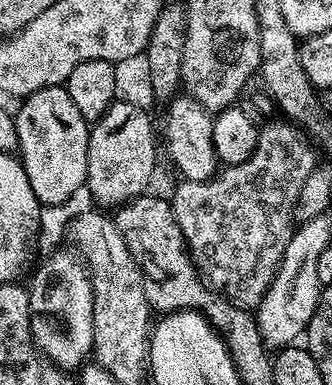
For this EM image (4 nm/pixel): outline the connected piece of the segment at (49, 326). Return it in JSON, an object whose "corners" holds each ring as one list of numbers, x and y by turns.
{"corners":[[68,250,53,253,35,273,33,272,30,273,31,284,29,283,27,293,35,347,59,368,82,369,95,347,93,286,91,277,87,274,87,265,74,251]]}

